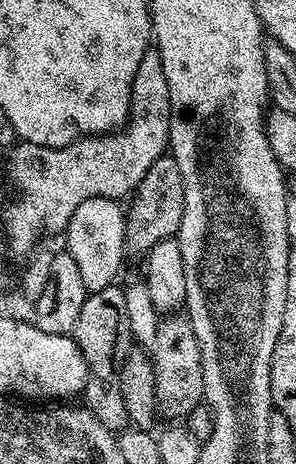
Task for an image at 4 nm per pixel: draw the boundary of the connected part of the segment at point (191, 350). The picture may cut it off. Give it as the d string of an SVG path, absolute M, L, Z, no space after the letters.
M183 312L161 316L158 331L154 331L154 343L150 347L154 379L156 380L156 404L159 412L168 419L184 419L204 401L202 381L202 351L198 347L198 335Z

